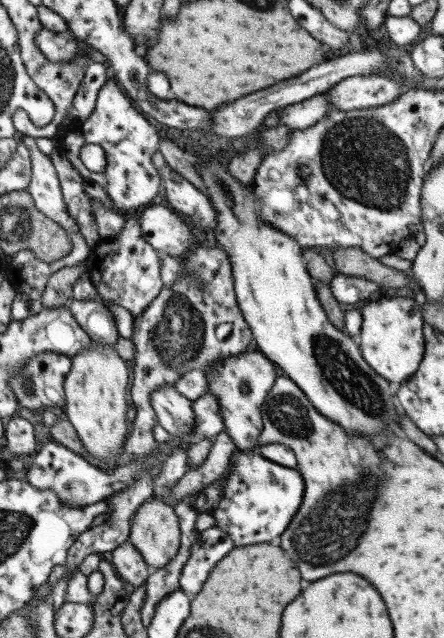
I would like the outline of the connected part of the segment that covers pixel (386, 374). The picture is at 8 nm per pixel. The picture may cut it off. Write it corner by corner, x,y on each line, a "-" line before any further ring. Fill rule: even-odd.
380,298
376,302
366,303
360,311
361,325
360,332
360,354
370,368
386,379
388,382
402,382
406,377
414,374
418,368
418,363
422,359
424,352
424,338
422,336
421,308
410,298

